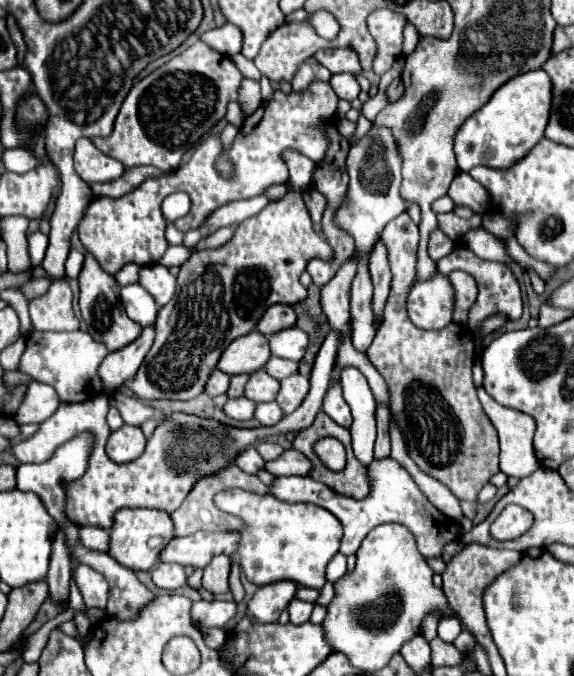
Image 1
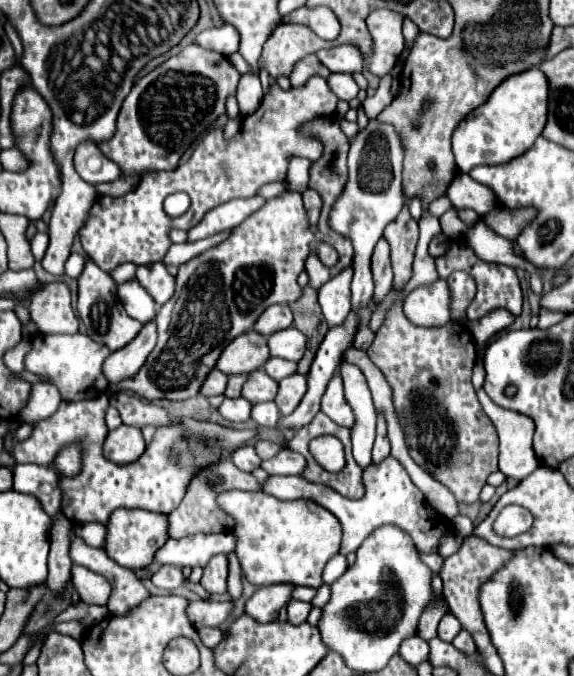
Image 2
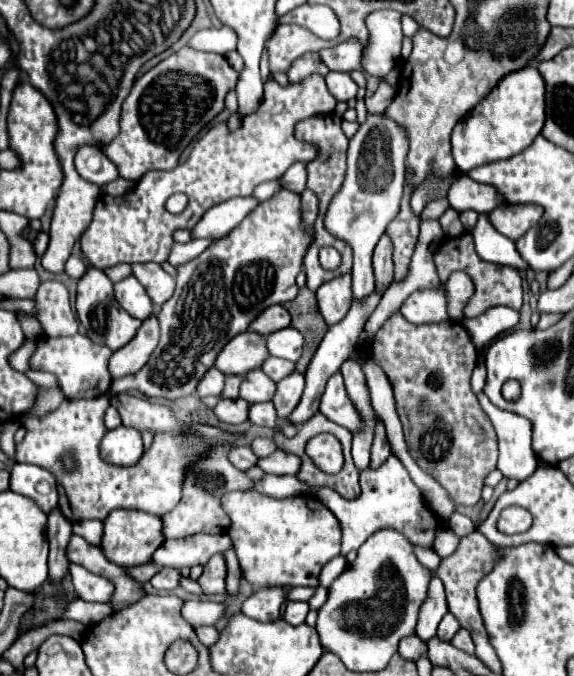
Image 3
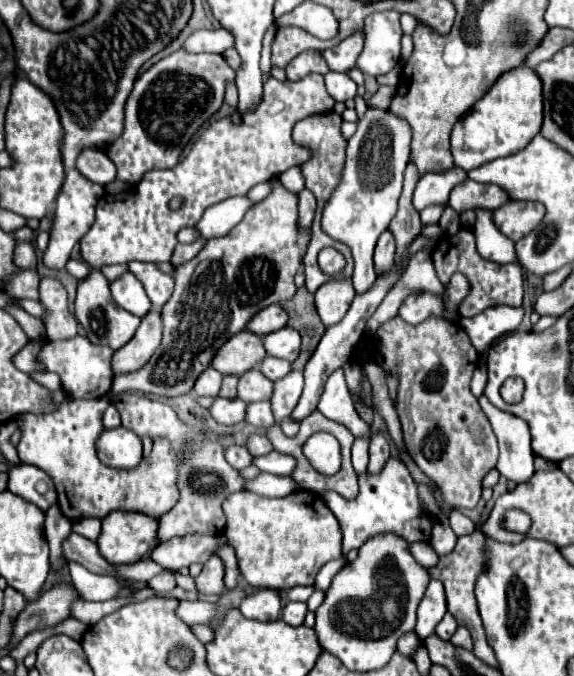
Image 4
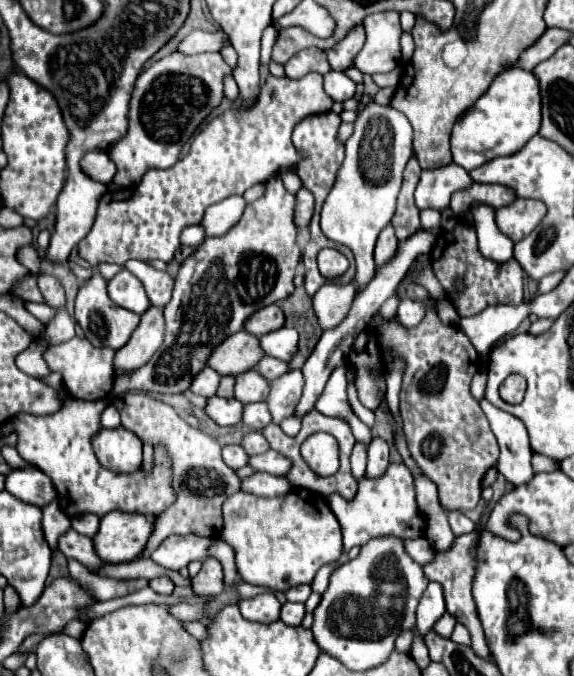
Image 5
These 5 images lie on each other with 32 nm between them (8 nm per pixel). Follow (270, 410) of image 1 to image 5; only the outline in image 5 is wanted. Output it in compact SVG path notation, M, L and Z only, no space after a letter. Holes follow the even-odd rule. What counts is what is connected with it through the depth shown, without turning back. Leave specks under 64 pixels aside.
M254 402L254 404L246 404L244 406L244 424L262 430L272 422L272 416L268 412L268 404L266 402Z

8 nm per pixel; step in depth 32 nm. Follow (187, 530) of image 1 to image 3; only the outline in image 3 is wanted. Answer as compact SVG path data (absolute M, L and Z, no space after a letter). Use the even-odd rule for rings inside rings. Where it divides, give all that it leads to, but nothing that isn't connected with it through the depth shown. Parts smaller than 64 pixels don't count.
M212 446L210 452L198 460L192 470L188 472L186 480L184 480L184 494L180 504L164 514L164 538L184 538L184 536L192 536L198 532L204 534L220 534L228 530L228 516L224 514L222 506L220 506L220 498L232 490L252 490L254 480L248 478L246 472L234 468L230 464L230 460L224 454L224 448L220 446Z

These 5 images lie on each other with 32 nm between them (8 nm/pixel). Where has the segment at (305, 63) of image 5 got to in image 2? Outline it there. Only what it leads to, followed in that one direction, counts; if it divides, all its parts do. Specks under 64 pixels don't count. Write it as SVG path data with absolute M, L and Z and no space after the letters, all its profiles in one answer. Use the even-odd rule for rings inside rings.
M312 54L312 56L306 56L304 60L300 60L290 76L290 82L292 86L304 86L312 76L320 76L320 78L328 78L330 76L330 70L324 68L324 64L320 64L320 60Z

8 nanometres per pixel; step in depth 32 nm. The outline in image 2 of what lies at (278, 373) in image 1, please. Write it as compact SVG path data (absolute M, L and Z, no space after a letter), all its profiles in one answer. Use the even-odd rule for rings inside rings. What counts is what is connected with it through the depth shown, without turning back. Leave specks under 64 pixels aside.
M268 358L268 362L264 364L264 372L274 380L282 380L296 372L296 362L284 358Z

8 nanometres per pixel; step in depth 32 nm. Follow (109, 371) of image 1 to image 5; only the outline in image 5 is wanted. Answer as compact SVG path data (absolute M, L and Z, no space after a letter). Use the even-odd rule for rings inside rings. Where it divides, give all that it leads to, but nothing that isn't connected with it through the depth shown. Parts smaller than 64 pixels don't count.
M150 308L140 317L140 324L124 348L115 352L114 369L132 372L144 366L160 348L164 338L164 316L160 308Z

